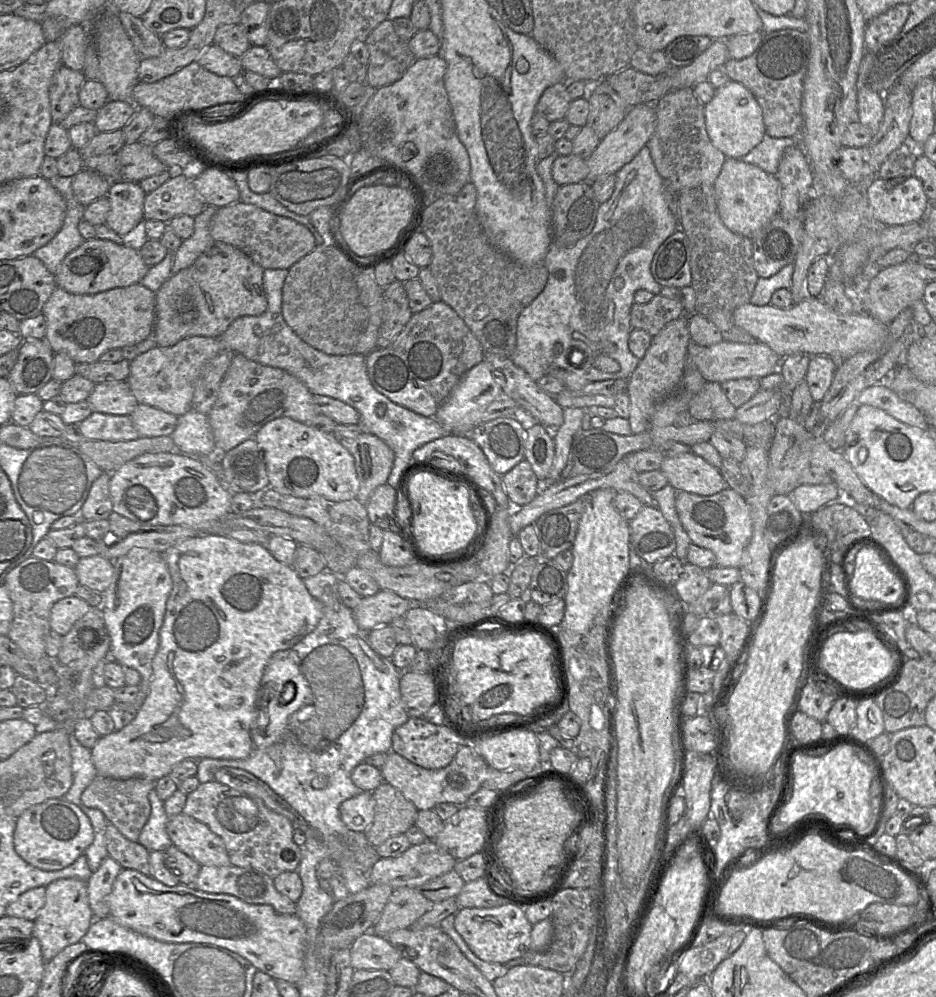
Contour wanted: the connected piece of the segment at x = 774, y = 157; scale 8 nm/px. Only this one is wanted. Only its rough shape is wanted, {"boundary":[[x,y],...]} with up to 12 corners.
{"boundary":[[799,137],[762,141],[741,159],[775,175]]}

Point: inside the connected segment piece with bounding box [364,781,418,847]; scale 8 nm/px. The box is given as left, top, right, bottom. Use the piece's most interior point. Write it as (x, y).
(393, 814)

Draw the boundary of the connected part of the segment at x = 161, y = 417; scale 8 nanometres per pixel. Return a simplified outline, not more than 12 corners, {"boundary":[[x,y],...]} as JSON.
{"boundary":[[145,404],[130,415],[140,437],[173,433],[178,417]]}

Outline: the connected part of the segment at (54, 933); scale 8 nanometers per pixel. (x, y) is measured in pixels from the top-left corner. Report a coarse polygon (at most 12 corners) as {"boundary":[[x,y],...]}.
{"boundary":[[86,881],[45,889],[33,936],[48,962],[95,918]]}

